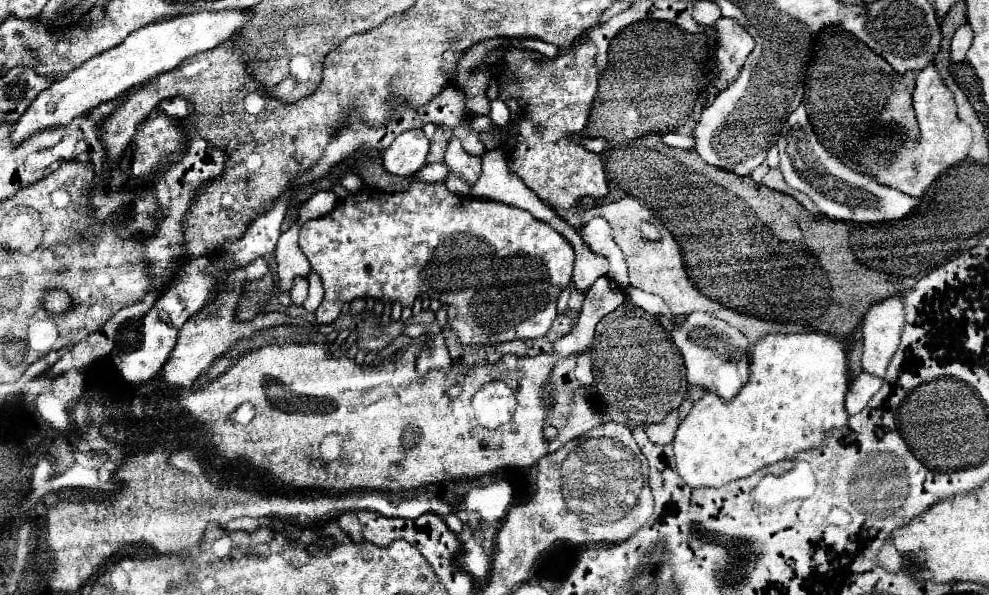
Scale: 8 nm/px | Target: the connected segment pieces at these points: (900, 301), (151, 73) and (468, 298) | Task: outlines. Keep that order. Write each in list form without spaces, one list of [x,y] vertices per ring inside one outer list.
[[[892,295],[884,301],[874,303],[868,309],[868,313],[864,315],[864,321],[862,321],[862,343],[864,343],[862,371],[870,373],[870,375],[876,375],[876,377],[884,377],[886,367],[888,367],[894,351],[898,351],[898,343],[900,343],[904,323],[906,323],[904,295]]]
[[[240,9],[238,11],[198,11],[198,13],[162,19],[130,33],[120,45],[88,59],[78,69],[56,79],[46,91],[42,91],[34,99],[34,103],[24,111],[24,115],[18,119],[16,129],[12,133],[12,143],[20,145],[26,137],[46,127],[66,125],[76,115],[92,111],[100,103],[112,101],[124,95],[126,91],[148,83],[160,73],[172,71],[184,59],[198,55],[202,51],[214,49],[216,45],[232,39],[242,29],[244,23],[246,23],[246,11],[240,11]]]
[[[420,181],[412,183],[410,189],[402,193],[384,193],[384,191],[374,191],[374,189],[360,189],[358,193],[350,193],[328,215],[312,219],[300,229],[300,249],[304,251],[312,269],[320,275],[324,283],[324,301],[320,303],[320,309],[316,311],[318,323],[334,323],[340,313],[340,305],[356,297],[372,295],[384,301],[400,301],[402,305],[412,305],[416,297],[422,297],[422,299],[436,297],[440,299],[440,303],[448,303],[448,319],[458,339],[464,345],[492,345],[492,343],[514,341],[514,339],[544,337],[556,317],[556,299],[560,291],[570,283],[572,265],[574,265],[574,249],[570,247],[570,243],[566,243],[566,239],[562,239],[562,235],[558,235],[548,223],[534,219],[534,215],[530,215],[528,211],[504,205],[500,201],[482,201],[474,197],[454,195],[446,189],[444,183],[420,183]]]

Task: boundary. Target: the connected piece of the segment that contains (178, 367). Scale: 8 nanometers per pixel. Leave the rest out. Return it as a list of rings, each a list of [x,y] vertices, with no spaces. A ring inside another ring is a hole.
[[[256,259],[244,269],[232,271],[230,277],[224,277],[216,299],[190,317],[180,329],[178,343],[162,369],[162,379],[168,385],[180,387],[178,393],[182,395],[182,407],[196,423],[202,425],[202,435],[212,437],[210,445],[224,459],[244,459],[298,489],[384,489],[402,493],[456,477],[474,479],[502,469],[532,467],[542,459],[542,455],[546,455],[546,439],[542,435],[546,417],[542,385],[552,369],[552,355],[504,355],[494,363],[486,361],[484,365],[472,367],[458,357],[452,361],[448,371],[430,369],[424,377],[420,377],[416,361],[420,353],[430,349],[434,343],[434,335],[424,333],[376,365],[358,363],[348,355],[346,343],[342,343],[342,353],[332,351],[334,343],[328,343],[326,335],[314,329],[304,317],[290,317],[280,311],[260,311],[254,319],[240,321],[236,317],[236,309],[244,293],[244,285],[262,279],[264,275],[266,261]],[[478,377],[486,377],[486,381],[490,381],[482,385],[480,391]]]

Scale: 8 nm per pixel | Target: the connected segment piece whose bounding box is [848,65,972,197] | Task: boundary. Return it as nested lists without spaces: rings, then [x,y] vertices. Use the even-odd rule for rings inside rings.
[[[934,65],[918,71],[914,87],[914,111],[920,129],[918,139],[910,139],[908,135],[904,135],[904,131],[900,131],[900,127],[890,129],[888,125],[882,127],[882,131],[874,137],[870,137],[870,141],[862,149],[850,149],[848,157],[854,163],[856,171],[860,171],[862,175],[872,173],[874,179],[882,181],[886,187],[896,187],[910,197],[920,197],[940,173],[966,159],[972,143],[972,131],[956,117],[954,97],[942,83]],[[894,139],[896,143],[902,141],[902,147],[894,147]]]

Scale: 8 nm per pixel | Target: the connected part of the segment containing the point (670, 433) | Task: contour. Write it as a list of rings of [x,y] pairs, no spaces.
[[[684,399],[682,405],[678,409],[674,409],[662,423],[658,423],[658,425],[646,425],[646,433],[648,433],[650,441],[662,443],[662,445],[672,443],[678,423],[688,415],[690,409],[692,409],[692,401],[690,399]]]

